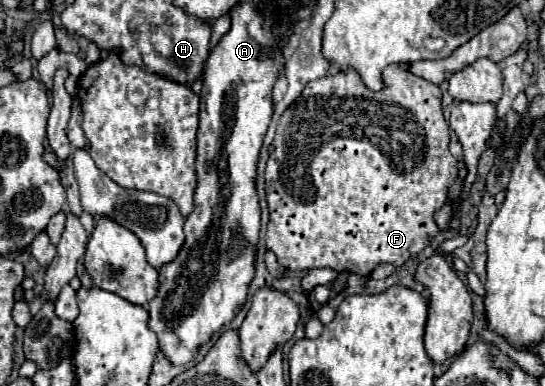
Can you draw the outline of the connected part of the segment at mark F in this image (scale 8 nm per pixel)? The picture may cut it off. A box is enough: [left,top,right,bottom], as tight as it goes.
[265,65,459,275]

